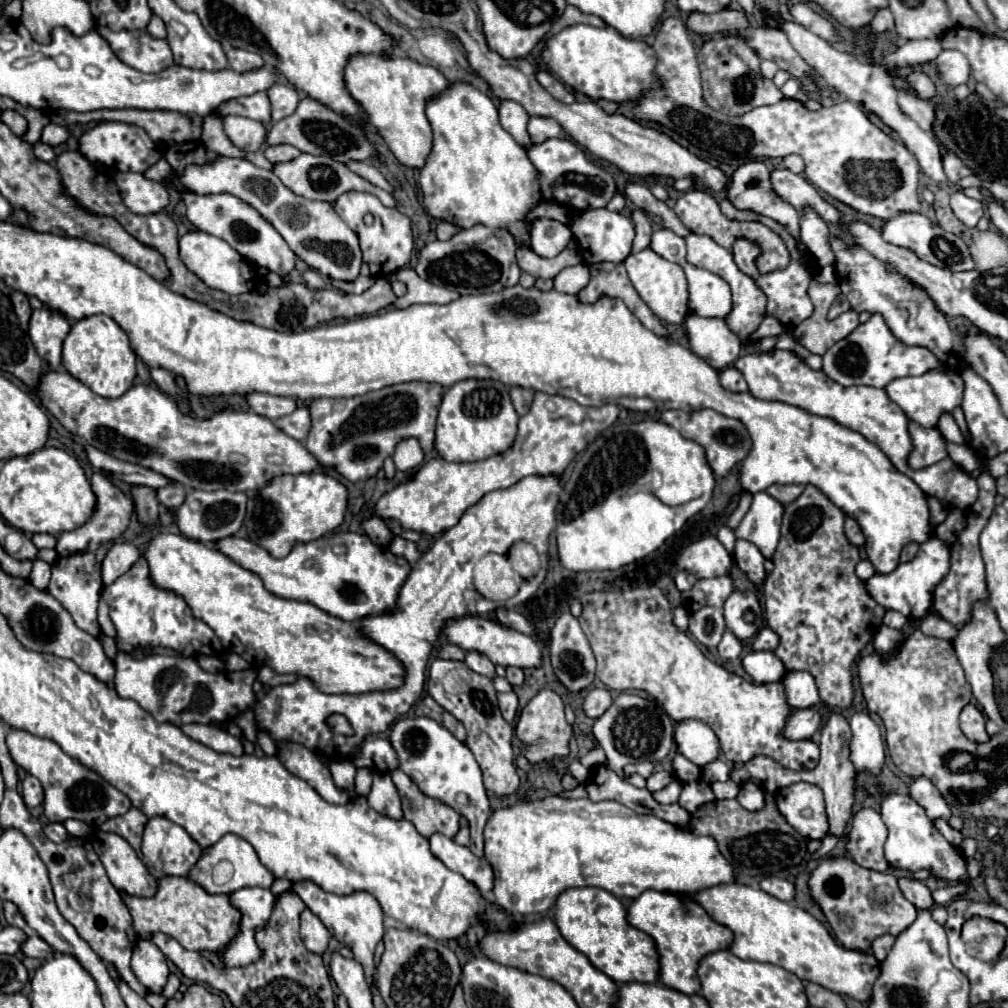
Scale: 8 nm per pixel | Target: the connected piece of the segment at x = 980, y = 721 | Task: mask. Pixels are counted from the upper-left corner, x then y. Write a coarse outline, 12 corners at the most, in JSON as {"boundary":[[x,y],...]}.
{"boundary":[[974,705],[960,713],[960,729],[972,743],[988,743],[984,715]]}

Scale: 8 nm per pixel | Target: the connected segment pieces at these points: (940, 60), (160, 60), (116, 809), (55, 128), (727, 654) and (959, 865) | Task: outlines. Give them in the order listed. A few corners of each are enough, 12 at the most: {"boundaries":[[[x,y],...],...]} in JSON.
{"boundaries":[[[960,51],[936,57],[940,79],[958,87],[968,83],[970,63]],[[146,29],[96,31],[142,73],[174,65],[168,41]],[[10,729],[12,761],[40,779],[50,823],[90,827],[130,799],[54,741]],[[48,123],[42,141],[52,147],[68,141],[70,131],[64,125]],[[726,631],[718,655],[722,659],[738,659],[742,643]],[[908,795],[884,799],[892,867],[966,879],[966,861]]]}

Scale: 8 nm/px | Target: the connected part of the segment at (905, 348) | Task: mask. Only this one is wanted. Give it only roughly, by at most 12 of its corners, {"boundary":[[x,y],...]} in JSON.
{"boundary":[[880,313],[824,353],[844,387],[886,387],[944,363],[894,337]]}

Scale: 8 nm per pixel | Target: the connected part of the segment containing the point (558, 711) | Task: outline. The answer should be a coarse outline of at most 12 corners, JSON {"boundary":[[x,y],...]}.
{"boundary":[[550,689],[536,693],[516,727],[530,763],[568,755],[572,725]]}

